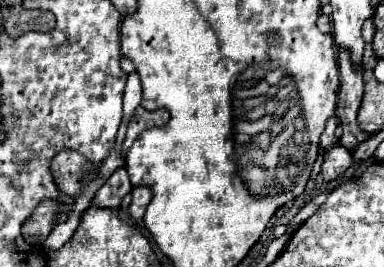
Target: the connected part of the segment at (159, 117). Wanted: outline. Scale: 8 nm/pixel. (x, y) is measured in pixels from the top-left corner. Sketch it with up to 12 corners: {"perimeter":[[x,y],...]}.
{"perimeter":[[137,108],[121,146],[125,156],[137,136],[167,122],[167,110]]}

